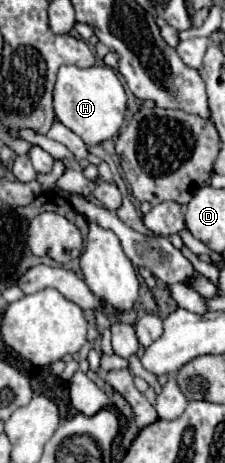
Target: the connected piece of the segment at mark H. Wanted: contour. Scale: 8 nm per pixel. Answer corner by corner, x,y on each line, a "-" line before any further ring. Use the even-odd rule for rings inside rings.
62,66
58,70
58,80
54,84
56,118
74,134
78,134
88,146
102,144
118,134
124,122
126,102
128,96
124,92
122,82
108,66
90,66
90,68

